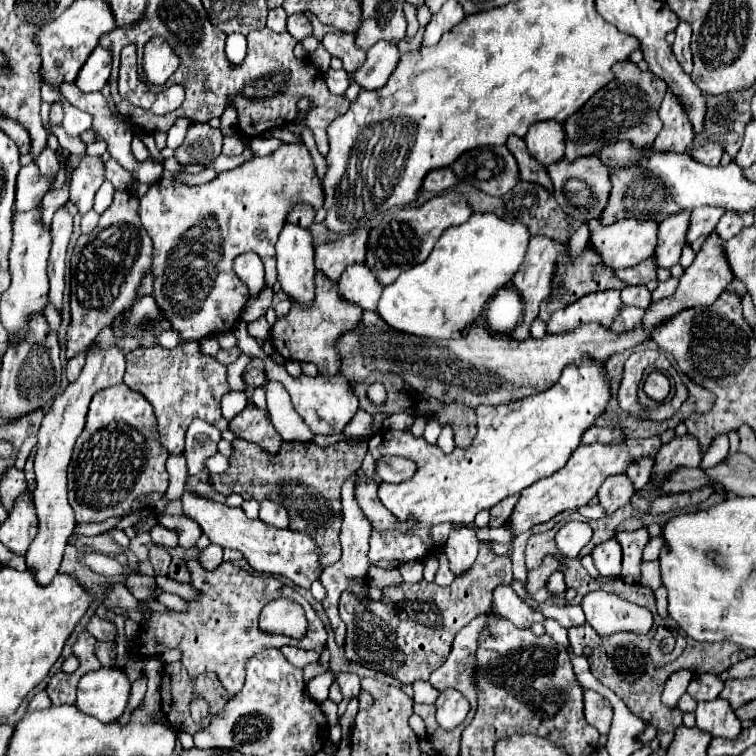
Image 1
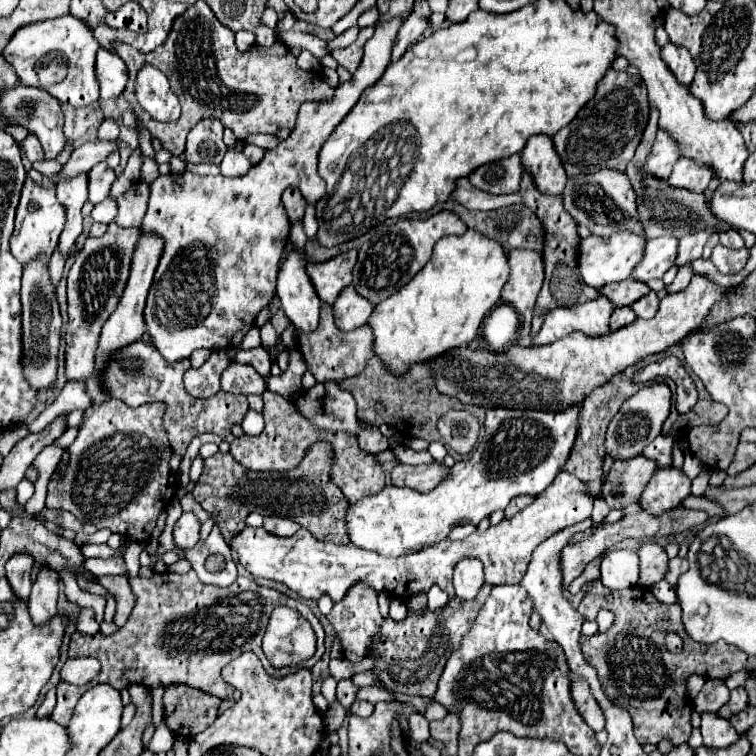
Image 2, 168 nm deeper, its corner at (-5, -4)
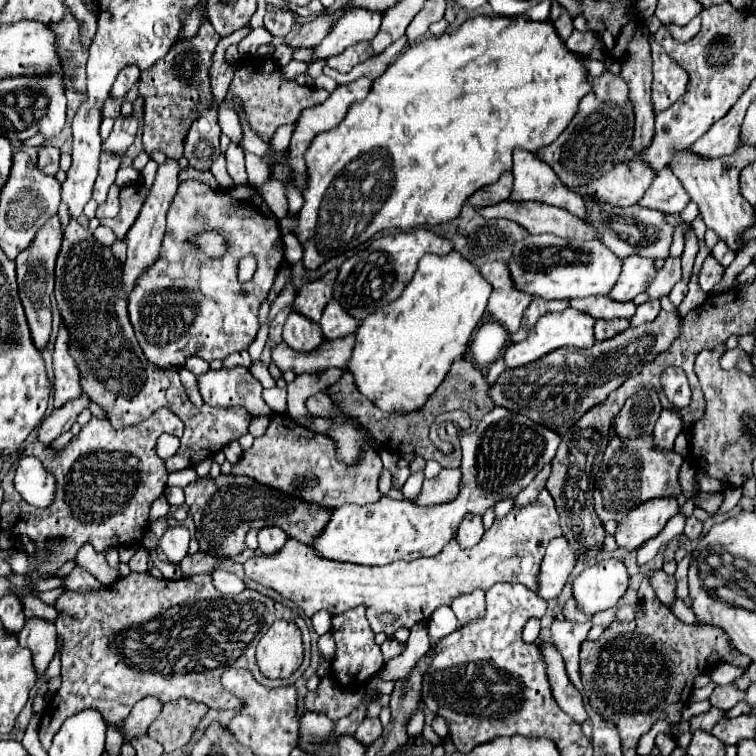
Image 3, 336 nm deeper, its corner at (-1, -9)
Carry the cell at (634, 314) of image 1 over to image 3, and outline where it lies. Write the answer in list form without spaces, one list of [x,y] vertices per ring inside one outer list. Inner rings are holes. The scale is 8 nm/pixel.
[[[599,319],[595,323],[595,337],[597,337],[597,341],[605,341],[625,329],[629,329],[629,319],[611,319],[611,321]]]

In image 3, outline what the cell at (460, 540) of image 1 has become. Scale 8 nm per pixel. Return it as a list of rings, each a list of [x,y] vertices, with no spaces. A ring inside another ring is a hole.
[[[477,589],[477,591],[471,591],[469,595],[459,595],[457,599],[453,599],[451,609],[457,615],[461,625],[475,621],[485,611],[485,591]]]

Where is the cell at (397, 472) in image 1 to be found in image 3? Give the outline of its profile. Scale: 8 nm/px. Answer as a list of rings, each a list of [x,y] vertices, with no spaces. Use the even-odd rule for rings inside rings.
[[[441,469],[441,473],[433,479],[423,481],[423,489],[417,495],[417,505],[437,505],[453,499],[459,491],[461,471],[459,469]]]

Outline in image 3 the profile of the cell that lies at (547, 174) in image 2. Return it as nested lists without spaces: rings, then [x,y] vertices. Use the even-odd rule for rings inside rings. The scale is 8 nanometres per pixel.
[[[517,149],[513,153],[513,191],[511,199],[521,201],[541,201],[555,207],[565,207],[569,213],[577,217],[585,217],[585,205],[581,195],[567,189],[555,175],[553,169],[541,159],[537,159],[535,153]]]

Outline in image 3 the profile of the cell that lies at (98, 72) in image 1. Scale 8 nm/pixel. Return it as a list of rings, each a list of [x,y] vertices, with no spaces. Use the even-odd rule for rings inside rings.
[[[129,65],[129,67],[121,69],[121,75],[119,75],[119,77],[115,79],[115,83],[113,83],[111,97],[115,97],[115,99],[123,97],[123,95],[137,83],[137,79],[139,79],[139,69],[137,69],[135,65]]]

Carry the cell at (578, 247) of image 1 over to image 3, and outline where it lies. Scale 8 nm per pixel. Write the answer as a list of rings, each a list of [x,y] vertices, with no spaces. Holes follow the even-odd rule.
[[[501,201],[497,205],[479,207],[477,213],[485,219],[511,219],[523,225],[529,233],[553,233],[565,239],[597,239],[597,231],[565,209],[537,201]]]

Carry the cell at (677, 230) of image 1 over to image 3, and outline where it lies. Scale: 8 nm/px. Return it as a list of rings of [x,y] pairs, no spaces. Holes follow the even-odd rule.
[[[631,255],[623,259],[623,271],[609,293],[611,299],[615,301],[631,301],[635,299],[649,283],[653,281],[653,275],[657,275],[655,269],[655,259],[647,259],[641,255]]]

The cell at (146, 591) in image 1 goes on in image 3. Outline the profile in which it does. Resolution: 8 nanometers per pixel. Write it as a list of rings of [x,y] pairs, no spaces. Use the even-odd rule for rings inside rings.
[[[79,565],[65,577],[63,587],[67,587],[69,591],[101,591],[101,583]]]

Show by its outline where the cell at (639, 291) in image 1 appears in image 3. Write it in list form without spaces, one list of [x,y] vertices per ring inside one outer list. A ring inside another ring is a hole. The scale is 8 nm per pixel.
[[[647,301],[647,303],[641,303],[639,307],[637,307],[637,311],[635,311],[635,315],[631,317],[631,325],[633,327],[637,327],[637,325],[643,325],[643,323],[647,323],[647,321],[653,321],[657,315],[659,315],[659,311],[661,311],[661,305],[659,305],[659,301]]]

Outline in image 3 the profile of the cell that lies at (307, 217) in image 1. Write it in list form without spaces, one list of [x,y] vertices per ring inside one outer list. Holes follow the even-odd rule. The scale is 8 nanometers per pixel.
[[[269,179],[259,187],[259,193],[265,197],[265,203],[275,213],[277,219],[283,219],[287,215],[287,189],[281,181]]]

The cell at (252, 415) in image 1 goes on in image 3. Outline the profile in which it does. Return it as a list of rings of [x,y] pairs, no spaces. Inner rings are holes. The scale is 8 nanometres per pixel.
[[[273,413],[265,435],[257,437],[255,443],[243,451],[231,473],[253,477],[263,485],[275,487],[287,495],[303,497],[307,501],[311,499],[311,503],[321,503],[323,507],[341,507],[345,503],[375,503],[381,497],[377,489],[381,471],[383,463],[373,447],[365,447],[365,455],[361,455],[361,463],[357,463],[357,467],[345,467],[337,459],[333,439],[297,425],[289,415]]]

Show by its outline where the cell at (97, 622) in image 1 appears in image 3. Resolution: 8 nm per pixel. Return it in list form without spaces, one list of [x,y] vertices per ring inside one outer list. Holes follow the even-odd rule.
[[[25,593],[25,595],[21,595],[21,599],[23,599],[23,605],[25,605],[25,615],[27,615],[27,617],[35,615],[35,617],[51,619],[53,622],[57,619],[55,607],[43,603],[39,597],[35,597],[35,595],[31,595],[31,593]]]

